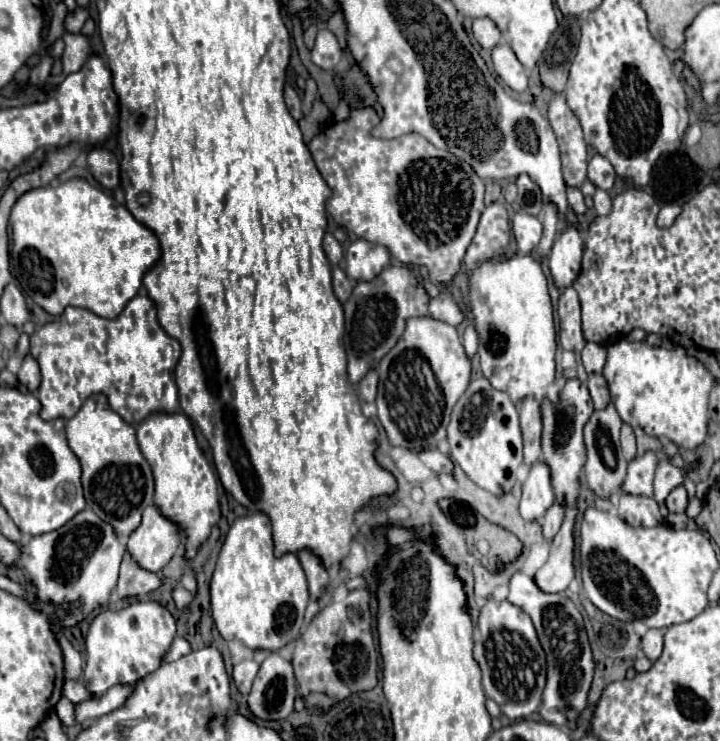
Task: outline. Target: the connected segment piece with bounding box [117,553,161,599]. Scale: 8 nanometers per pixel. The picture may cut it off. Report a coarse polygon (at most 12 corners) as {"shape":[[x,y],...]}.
{"shape":[[125,553],[117,595],[139,597],[155,591],[161,581],[141,569]]}

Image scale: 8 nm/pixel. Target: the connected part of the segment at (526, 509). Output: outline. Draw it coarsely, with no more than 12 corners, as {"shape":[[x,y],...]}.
{"shape":[[531,465],[523,483],[521,517],[541,521],[555,503],[549,467]]}

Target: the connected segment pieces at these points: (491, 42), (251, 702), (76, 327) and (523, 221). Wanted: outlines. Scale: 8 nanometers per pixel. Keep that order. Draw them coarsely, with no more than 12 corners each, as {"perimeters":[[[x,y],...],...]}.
{"perimeters":[[[487,17],[475,19],[471,31],[483,49],[501,41],[501,31]],[[271,653],[247,705],[263,721],[293,711],[293,667]],[[153,301],[67,307],[31,335],[41,419],[105,395],[123,421],[179,409],[179,343]],[[517,211],[513,235],[521,253],[531,253],[541,239],[541,221]]]}

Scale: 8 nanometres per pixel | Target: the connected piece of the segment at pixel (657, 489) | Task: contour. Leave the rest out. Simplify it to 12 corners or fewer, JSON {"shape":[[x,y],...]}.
{"shape":[[661,459],[653,483],[653,499],[665,497],[681,483],[683,473]]}

